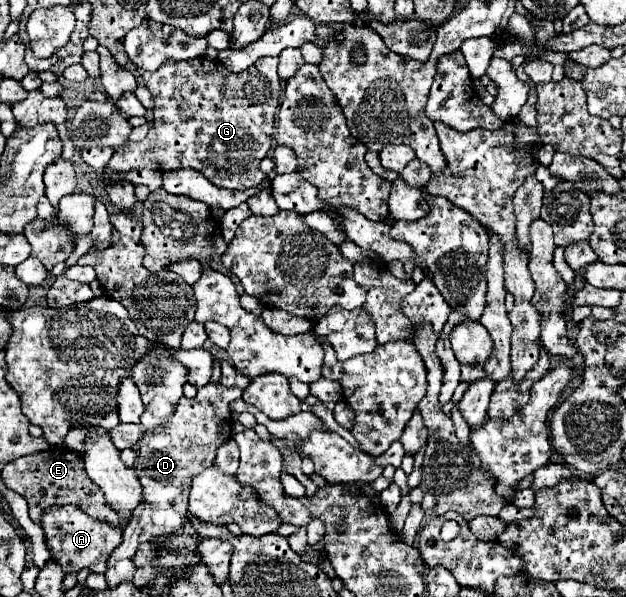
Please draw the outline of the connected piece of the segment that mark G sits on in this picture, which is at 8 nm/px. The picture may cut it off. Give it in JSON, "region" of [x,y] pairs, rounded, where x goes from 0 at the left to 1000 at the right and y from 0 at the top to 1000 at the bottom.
{"region":[[[324,94],[296,104],[267,101],[264,107],[257,107],[251,121],[238,122],[232,117],[222,121],[248,171],[244,178],[248,208],[225,238],[203,238],[184,251],[174,271],[177,285],[203,288],[219,281],[241,281],[267,288],[283,281],[308,281],[343,312],[369,318],[395,318],[423,302],[414,271],[433,251],[433,224],[439,211],[439,188],[446,178],[449,134],[442,127],[442,97],[417,97],[411,101],[411,107],[404,107],[404,114],[395,114],[391,121],[382,124],[366,121],[353,104]]]}

